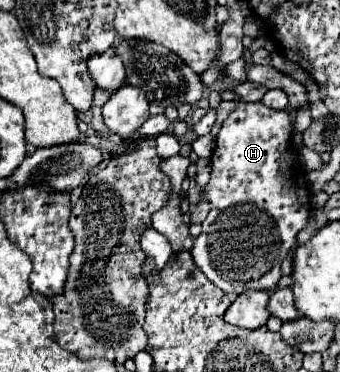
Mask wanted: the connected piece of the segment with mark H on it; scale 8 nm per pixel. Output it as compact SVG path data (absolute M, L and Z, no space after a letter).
M240 102L236 106L236 110L224 120L224 124L220 128L220 134L216 138L216 148L214 148L214 154L212 154L210 182L204 186L204 196L210 202L210 212L208 212L206 220L202 222L202 234L194 240L194 246L192 246L190 252L192 252L194 264L204 272L204 276L212 284L216 284L220 290L224 290L226 294L242 294L242 292L246 292L250 288L254 288L254 290L274 290L278 280L282 278L282 270L280 270L282 260L286 258L288 250L292 246L296 246L298 232L304 230L306 224L308 224L308 218L310 218L310 196L306 192L306 170L300 164L298 152L292 148L290 134L292 134L292 116L290 116L290 112L288 110L270 110L262 102L252 102L252 104Z

